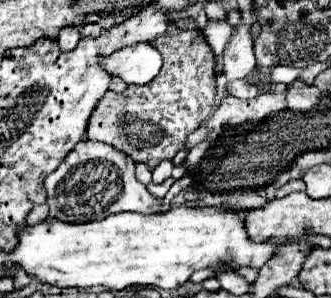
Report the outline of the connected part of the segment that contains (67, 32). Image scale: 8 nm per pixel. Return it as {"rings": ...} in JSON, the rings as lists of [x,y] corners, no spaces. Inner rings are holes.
{"rings":[[[65,28],[65,30],[61,30],[59,40],[57,40],[61,52],[71,52],[77,46],[79,38],[81,38],[81,30],[79,28]]]}

